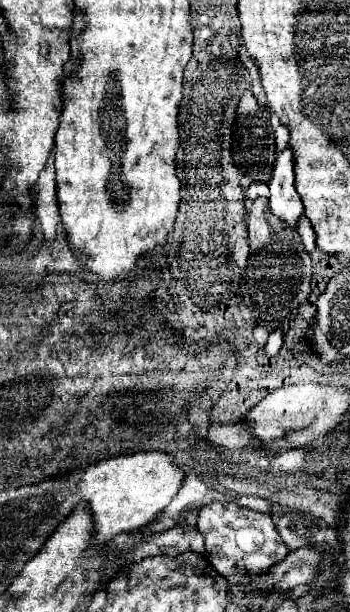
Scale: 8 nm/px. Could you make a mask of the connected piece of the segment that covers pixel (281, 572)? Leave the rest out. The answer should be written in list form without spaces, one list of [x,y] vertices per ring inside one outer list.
[[[301,548],[295,552],[287,554],[287,560],[283,564],[275,564],[267,576],[259,576],[259,580],[251,580],[251,588],[261,586],[263,592],[271,594],[275,592],[285,592],[291,590],[299,584],[307,584],[313,580],[313,576],[319,572],[321,562],[321,550],[309,550]]]

